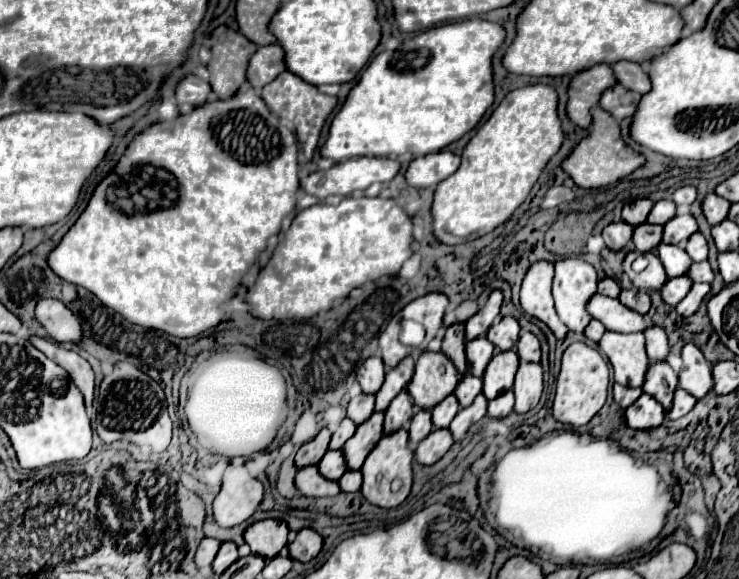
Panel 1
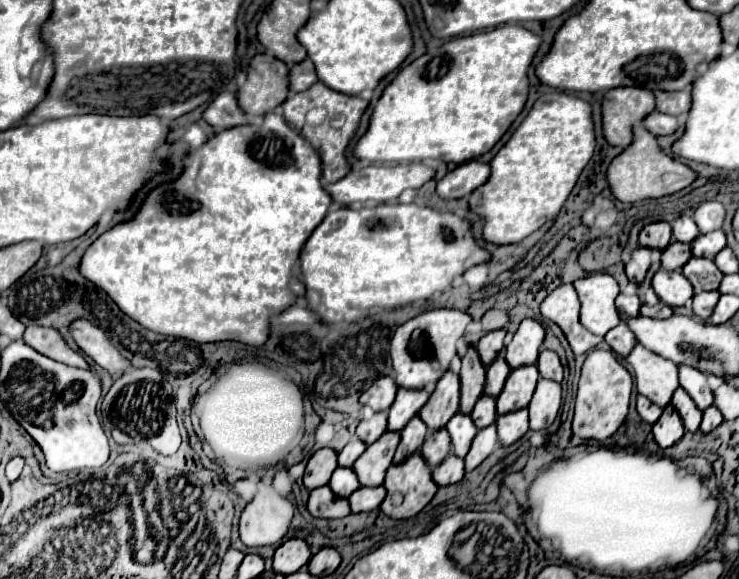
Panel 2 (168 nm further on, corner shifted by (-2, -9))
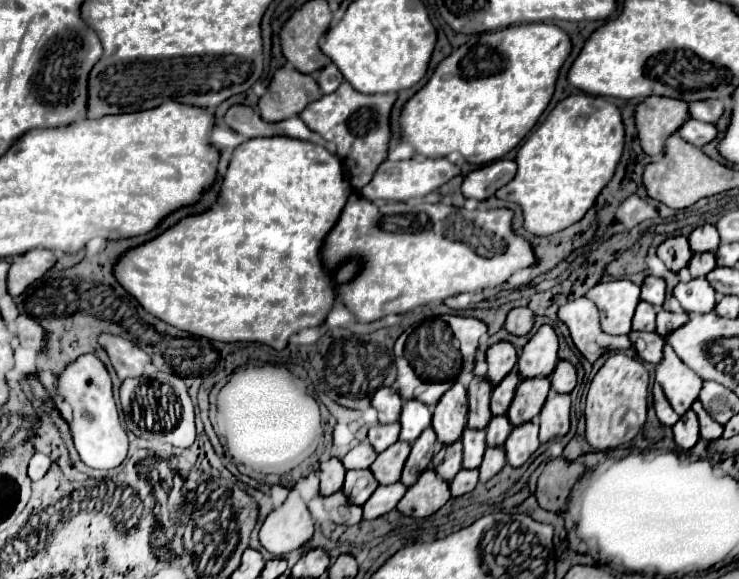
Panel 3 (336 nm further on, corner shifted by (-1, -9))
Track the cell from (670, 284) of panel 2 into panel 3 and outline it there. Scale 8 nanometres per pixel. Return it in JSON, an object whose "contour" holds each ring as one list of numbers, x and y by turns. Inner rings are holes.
{"contour":[[707,279,679,283,673,293,679,299,681,307,689,313,709,313,717,303,717,291,707,283]]}

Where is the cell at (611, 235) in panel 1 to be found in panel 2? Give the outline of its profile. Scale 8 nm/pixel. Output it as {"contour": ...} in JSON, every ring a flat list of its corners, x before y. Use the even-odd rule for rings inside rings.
{"contour":[[636,247,630,255,630,261,626,263,626,275,636,285,644,279,648,267,650,267,650,253,648,247]]}

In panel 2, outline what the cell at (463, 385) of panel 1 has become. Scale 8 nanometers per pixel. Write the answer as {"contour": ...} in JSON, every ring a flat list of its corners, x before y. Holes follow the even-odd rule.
{"contour":[[480,395,470,417,478,429,494,423,496,421,496,399,492,399,490,395]]}

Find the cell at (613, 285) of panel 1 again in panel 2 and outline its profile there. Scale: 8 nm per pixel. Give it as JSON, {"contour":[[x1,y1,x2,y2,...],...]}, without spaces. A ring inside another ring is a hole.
{"contour":[[618,295,616,307,618,307,620,317,636,317,640,309,640,299,638,295]]}

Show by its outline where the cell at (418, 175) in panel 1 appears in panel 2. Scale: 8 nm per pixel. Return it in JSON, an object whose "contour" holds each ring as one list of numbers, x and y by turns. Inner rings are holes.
{"contour":[[468,161,458,165,456,169,448,171,438,183,436,183,436,193,442,199,458,199,458,197,468,197,478,185,482,185,488,179,490,167,484,163]]}

